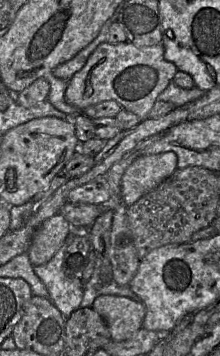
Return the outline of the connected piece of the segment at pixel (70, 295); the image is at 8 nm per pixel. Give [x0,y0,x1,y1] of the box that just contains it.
[33,227,87,319]

